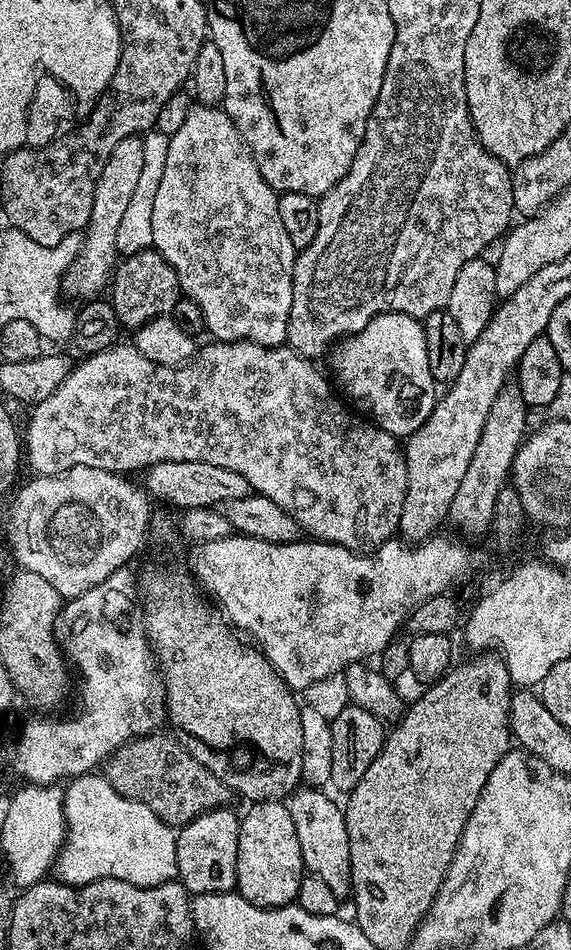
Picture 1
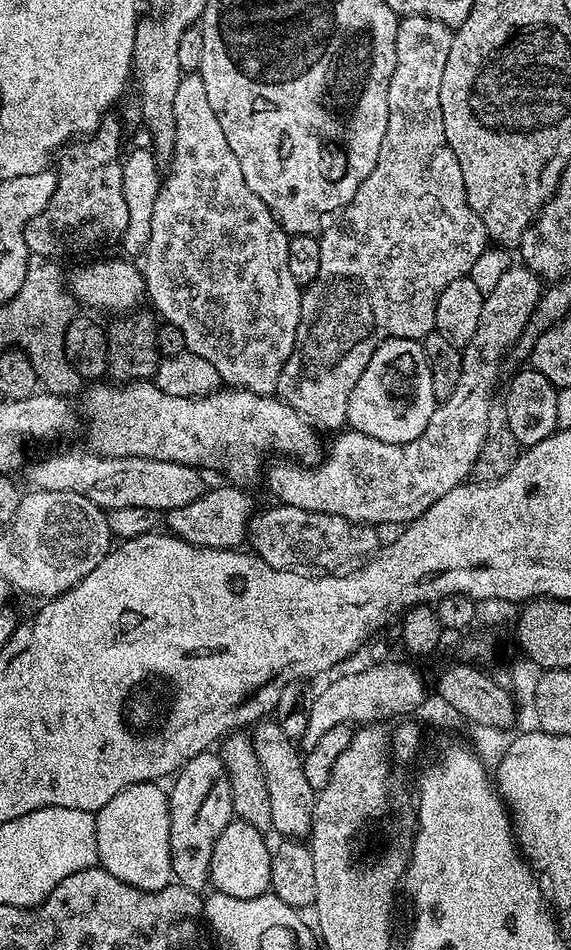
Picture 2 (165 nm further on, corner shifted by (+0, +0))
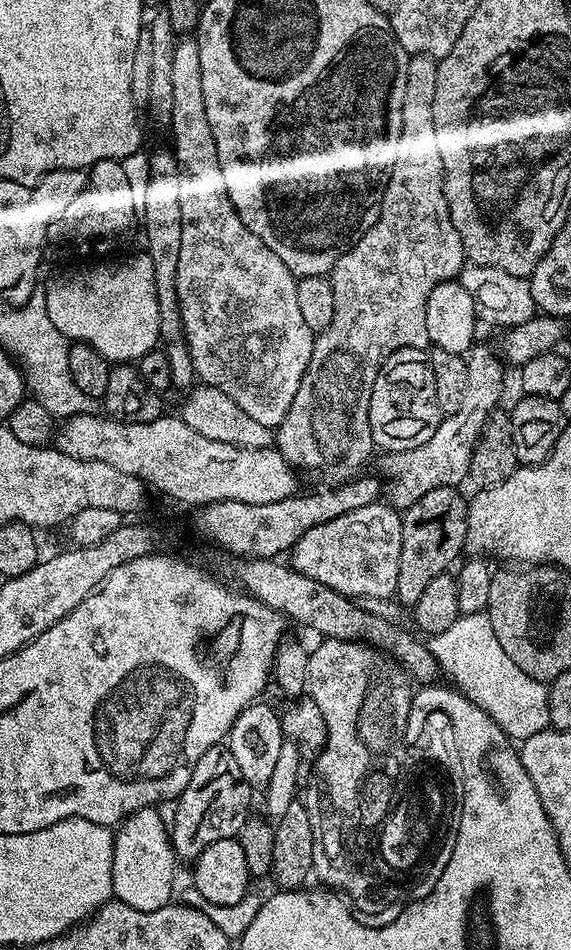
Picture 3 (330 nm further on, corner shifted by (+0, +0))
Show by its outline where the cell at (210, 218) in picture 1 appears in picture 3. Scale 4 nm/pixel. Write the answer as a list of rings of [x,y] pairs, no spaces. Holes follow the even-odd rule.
[[[195,38],[177,39],[174,50],[174,67],[171,73],[171,89],[173,90],[173,112],[170,123],[170,130],[172,130],[170,144],[176,153],[176,161],[180,167],[180,177],[182,178],[182,251],[178,257],[176,289],[178,290],[178,306],[182,310],[182,326],[190,350],[190,358],[194,358],[194,370],[205,385],[222,390],[223,394],[229,395],[255,421],[274,430],[286,418],[290,404],[294,402],[294,396],[298,394],[298,386],[306,374],[306,368],[310,366],[314,333],[306,322],[306,318],[302,318],[298,307],[297,277],[292,275],[286,262],[282,262],[282,258],[278,258],[278,254],[274,254],[274,250],[270,250],[266,246],[266,242],[262,242],[262,238],[258,238],[258,234],[254,234],[244,225],[242,218],[236,213],[236,207],[230,200],[226,178],[222,174],[222,166],[218,162],[214,134],[210,130],[210,122],[206,122],[206,102],[202,98],[202,61],[198,58],[198,42]]]

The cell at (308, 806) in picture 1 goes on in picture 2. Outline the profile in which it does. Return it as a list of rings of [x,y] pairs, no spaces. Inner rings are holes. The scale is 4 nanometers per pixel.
[[[265,718],[259,721],[251,732],[250,743],[257,756],[258,766],[265,776],[267,793],[270,794],[272,828],[280,831],[279,835],[284,838],[307,837],[312,830],[312,811],[318,792],[306,780],[301,749],[275,719]]]

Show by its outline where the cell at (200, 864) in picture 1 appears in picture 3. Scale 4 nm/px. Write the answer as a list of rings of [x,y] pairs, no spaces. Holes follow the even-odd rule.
[[[227,746],[206,750],[190,774],[190,782],[180,791],[175,801],[176,813],[170,816],[170,839],[172,851],[181,861],[195,862],[214,842],[239,837],[244,823],[250,819],[248,807],[252,804],[254,789],[244,777],[234,754]]]

